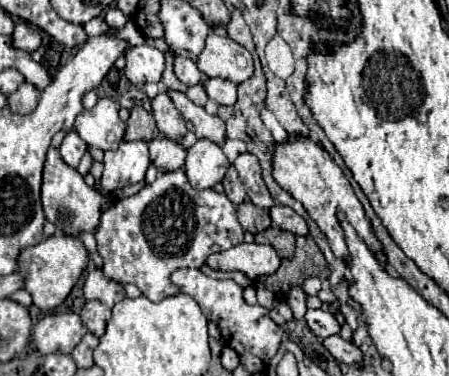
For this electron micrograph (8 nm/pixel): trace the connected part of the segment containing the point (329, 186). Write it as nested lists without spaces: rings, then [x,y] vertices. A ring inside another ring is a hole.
[[[290,137],[286,143],[276,145],[276,149],[274,149],[274,179],[284,191],[288,191],[296,201],[300,201],[304,205],[308,215],[318,223],[320,231],[328,237],[332,253],[338,259],[348,261],[348,257],[350,257],[346,241],[344,241],[344,231],[342,231],[340,219],[338,219],[338,213],[344,213],[348,223],[356,229],[358,237],[368,245],[368,249],[374,253],[374,257],[378,257],[378,261],[382,265],[386,265],[386,255],[384,255],[382,243],[376,239],[372,223],[364,215],[362,203],[354,195],[352,185],[344,177],[342,169],[332,161],[332,157],[326,151],[322,151],[312,139]]]

